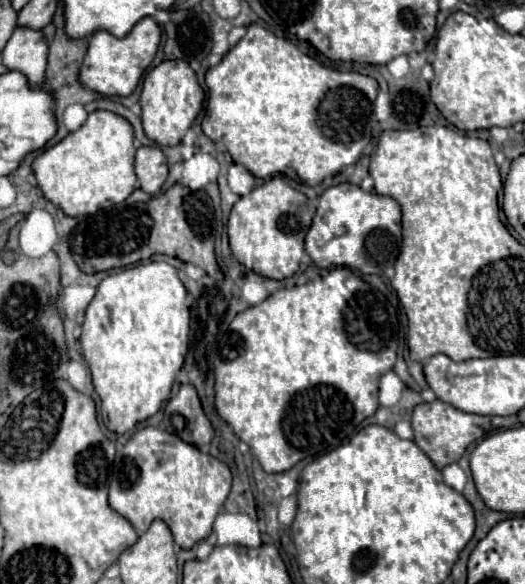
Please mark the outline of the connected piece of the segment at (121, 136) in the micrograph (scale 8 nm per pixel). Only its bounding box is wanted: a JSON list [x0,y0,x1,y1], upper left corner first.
[33,110,137,216]

